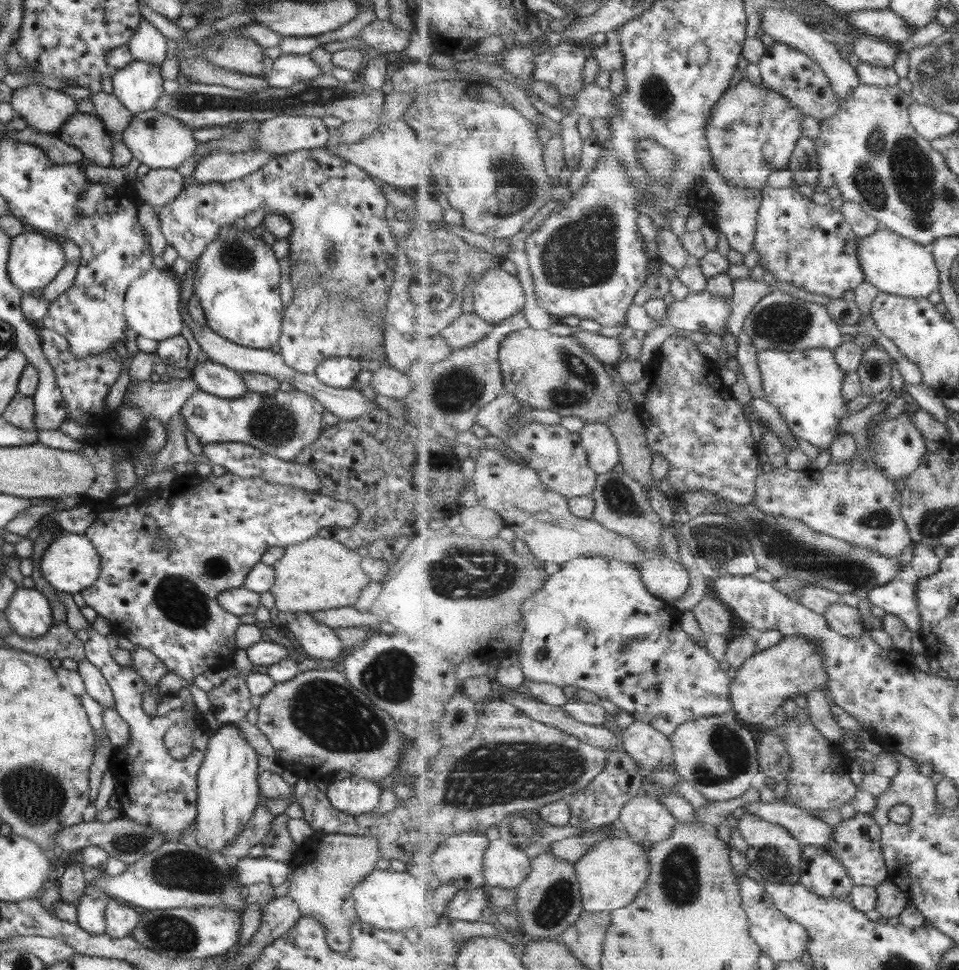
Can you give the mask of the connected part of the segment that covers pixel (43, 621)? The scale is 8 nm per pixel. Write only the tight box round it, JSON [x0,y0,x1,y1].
[2,589,53,638]

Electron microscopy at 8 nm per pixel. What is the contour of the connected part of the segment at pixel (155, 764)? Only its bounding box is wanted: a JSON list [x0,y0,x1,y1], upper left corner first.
[84,625,213,843]

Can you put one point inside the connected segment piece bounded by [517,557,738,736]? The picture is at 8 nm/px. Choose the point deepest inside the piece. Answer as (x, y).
(595, 626)

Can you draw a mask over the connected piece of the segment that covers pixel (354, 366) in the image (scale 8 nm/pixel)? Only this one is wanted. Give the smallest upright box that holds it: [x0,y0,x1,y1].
[313,356,361,389]

